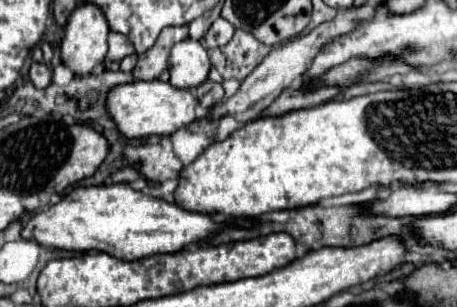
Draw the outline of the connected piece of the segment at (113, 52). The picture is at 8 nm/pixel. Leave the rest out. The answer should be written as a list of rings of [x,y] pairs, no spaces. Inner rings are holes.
[[[109,32],[107,44],[109,44],[109,52],[107,52],[107,58],[109,58],[109,60],[117,60],[117,62],[119,62],[119,60],[123,60],[125,56],[135,54],[133,44],[127,40],[127,36],[123,36],[123,34],[119,34],[119,32]]]

